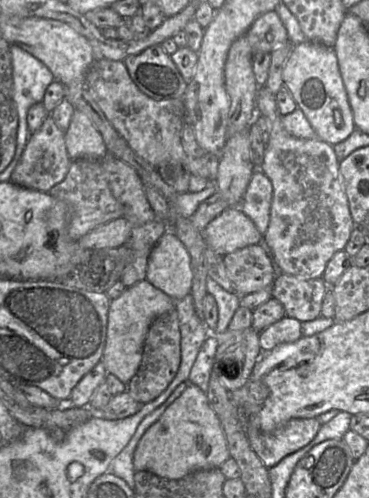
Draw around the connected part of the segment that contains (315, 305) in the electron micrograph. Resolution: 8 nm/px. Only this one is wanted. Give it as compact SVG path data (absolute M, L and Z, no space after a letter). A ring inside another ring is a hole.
M278 274L271 286L271 295L283 305L287 317L307 322L321 316L322 302L329 288L322 278L302 279L292 275Z

